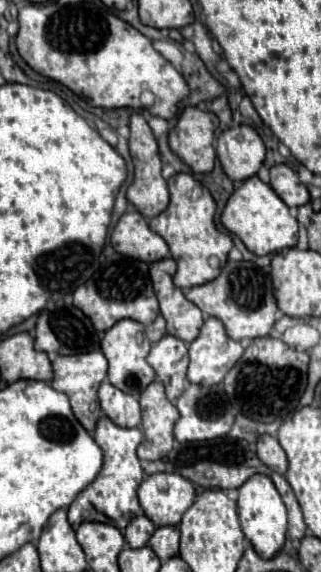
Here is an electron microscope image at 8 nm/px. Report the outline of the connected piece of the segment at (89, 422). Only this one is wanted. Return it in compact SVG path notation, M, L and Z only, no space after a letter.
M91 351L91 353L79 353L79 355L67 355L61 357L57 355L53 361L53 387L57 391L63 391L69 401L71 401L71 409L77 417L77 421L89 431L93 433L97 419L101 417L101 409L99 409L99 401L97 401L97 389L101 385L101 381L107 377L107 359L101 351Z

